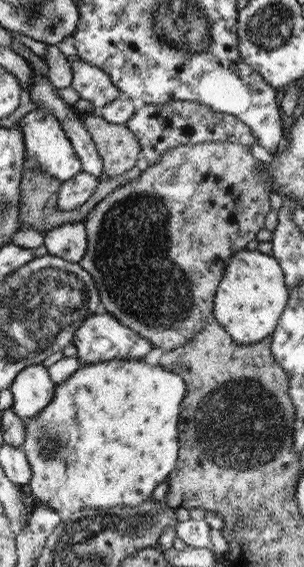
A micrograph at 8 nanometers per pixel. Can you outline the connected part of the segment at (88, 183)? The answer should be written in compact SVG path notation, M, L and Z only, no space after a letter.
M84 171L71 180L62 182L57 200L58 208L61 211L71 211L83 205L95 193L98 184L99 179L94 174Z

